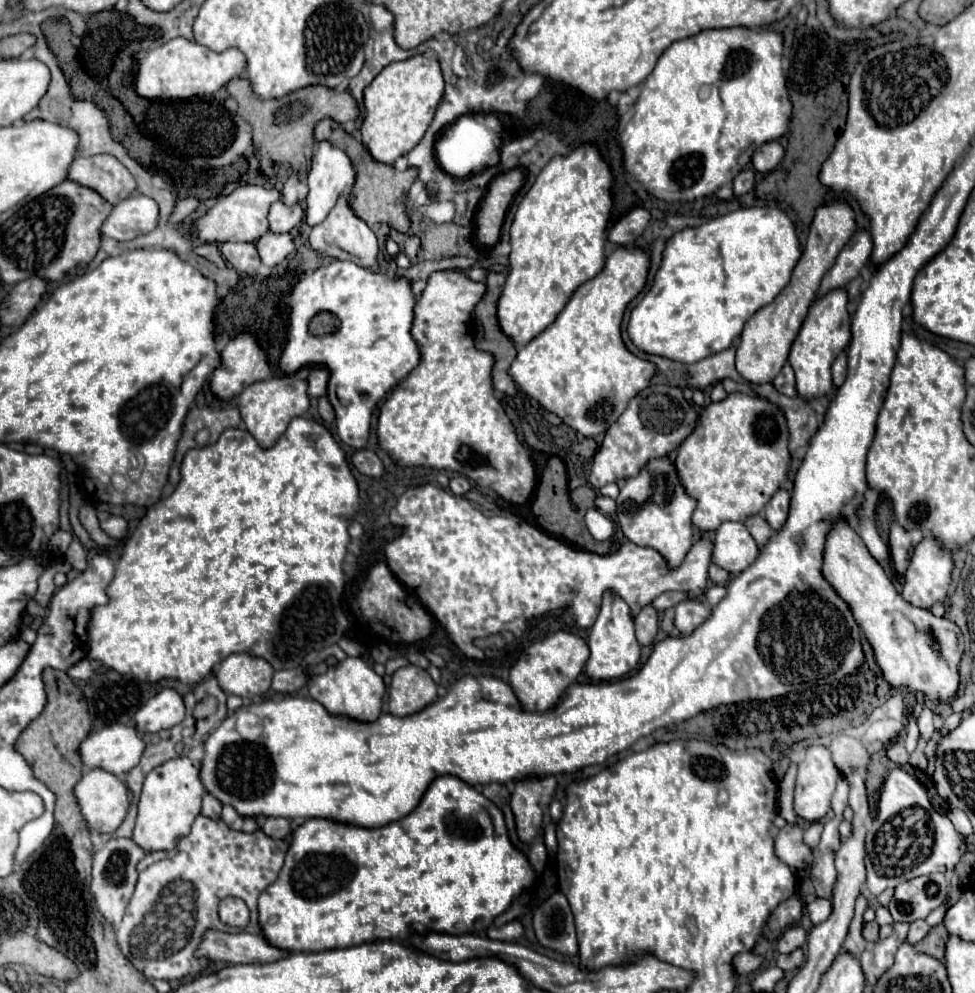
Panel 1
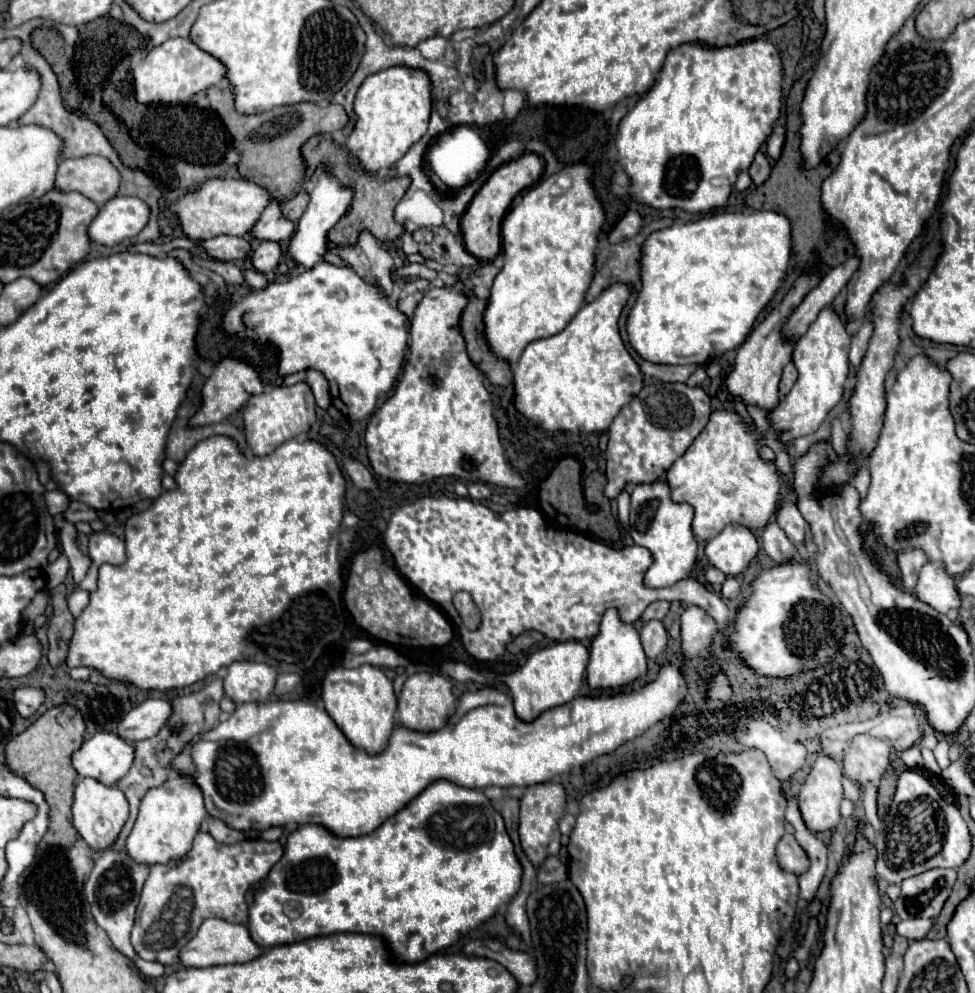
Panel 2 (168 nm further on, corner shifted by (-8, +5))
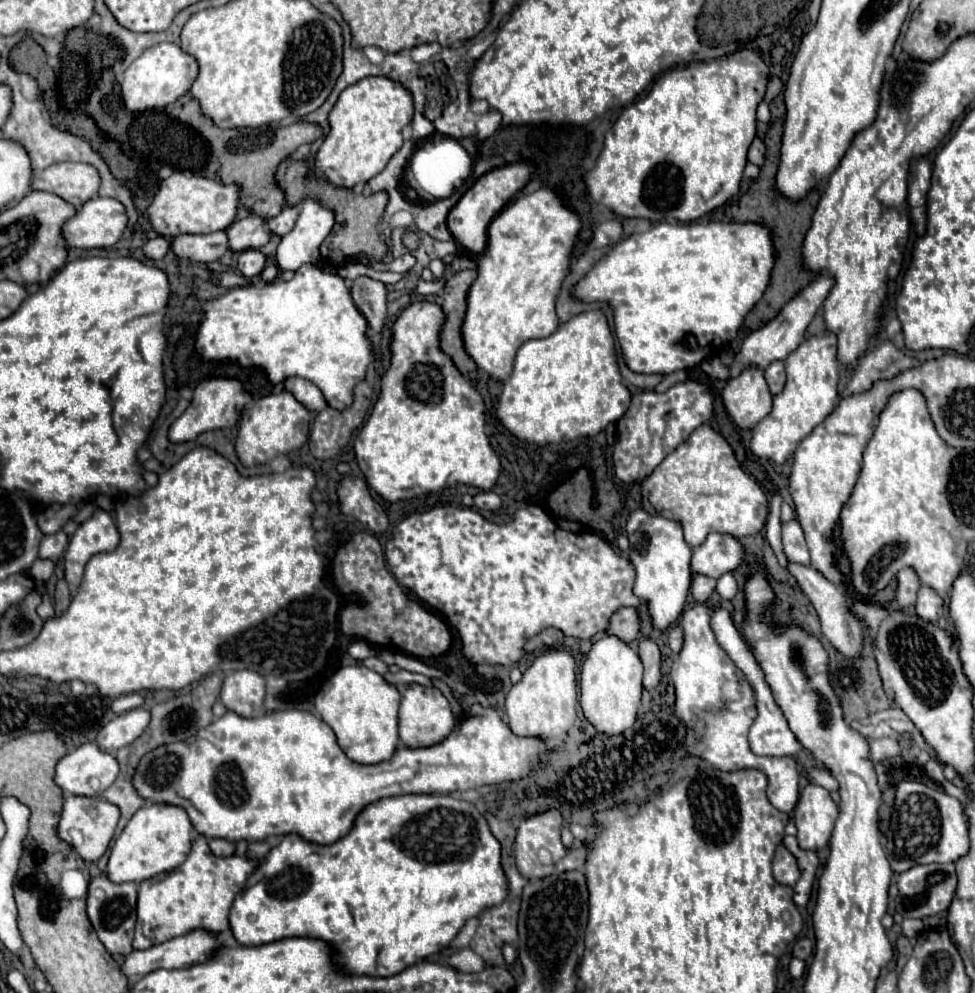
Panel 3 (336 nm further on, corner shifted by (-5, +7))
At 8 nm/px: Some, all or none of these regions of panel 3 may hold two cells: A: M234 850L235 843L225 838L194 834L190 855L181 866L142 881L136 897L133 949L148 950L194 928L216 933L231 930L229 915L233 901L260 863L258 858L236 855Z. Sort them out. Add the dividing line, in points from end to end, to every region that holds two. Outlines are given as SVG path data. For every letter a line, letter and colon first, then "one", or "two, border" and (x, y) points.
A: two, border (207, 837), (207, 846), (216, 855), (234, 854)

